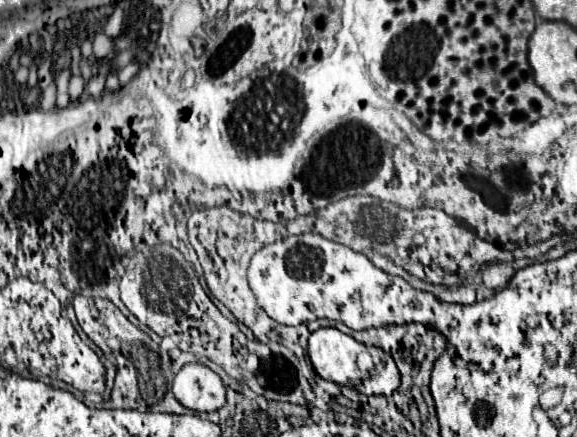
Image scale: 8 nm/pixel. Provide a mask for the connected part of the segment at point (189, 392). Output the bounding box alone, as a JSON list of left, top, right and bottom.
[172,364,226,413]

